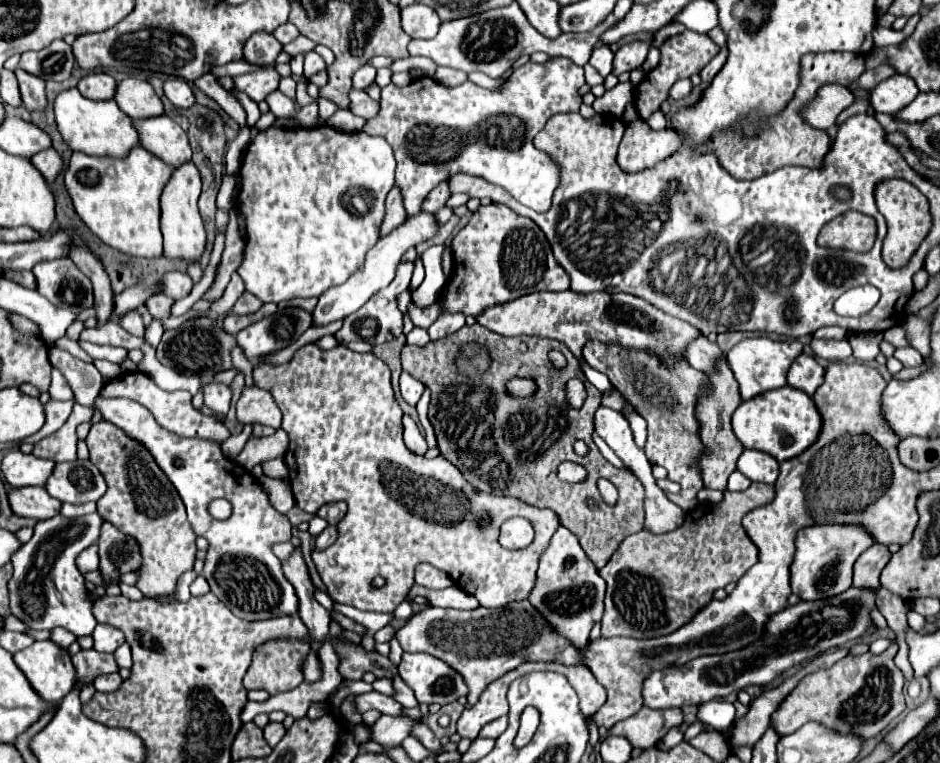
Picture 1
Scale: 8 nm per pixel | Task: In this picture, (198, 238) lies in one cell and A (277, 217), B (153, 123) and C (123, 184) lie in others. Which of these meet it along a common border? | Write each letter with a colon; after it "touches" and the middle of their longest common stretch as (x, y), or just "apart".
A: apart
B: touches (182, 164)
C: touches (160, 211)

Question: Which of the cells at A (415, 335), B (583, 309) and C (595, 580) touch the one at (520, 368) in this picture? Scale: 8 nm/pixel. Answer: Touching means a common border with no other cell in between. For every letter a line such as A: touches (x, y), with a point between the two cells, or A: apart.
A: touches (418, 345)
B: touches (530, 335)
C: touches (581, 546)

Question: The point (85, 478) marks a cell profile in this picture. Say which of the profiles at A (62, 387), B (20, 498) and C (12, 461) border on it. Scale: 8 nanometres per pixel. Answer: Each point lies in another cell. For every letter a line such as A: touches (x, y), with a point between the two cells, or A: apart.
A: apart
B: touches (51, 495)
C: touches (50, 474)

